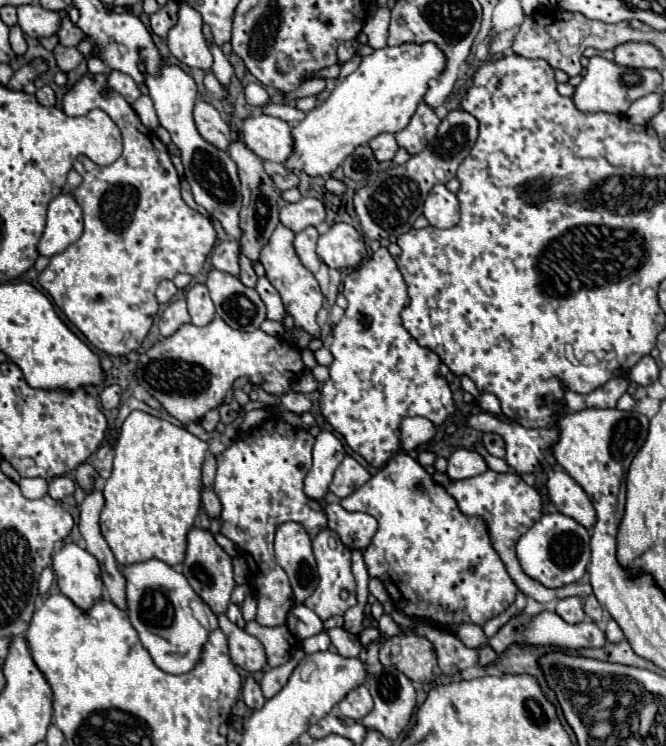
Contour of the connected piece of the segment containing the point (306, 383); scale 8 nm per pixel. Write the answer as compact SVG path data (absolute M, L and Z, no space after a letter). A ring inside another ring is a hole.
M305 373L293 383L293 391L299 391L299 393L313 393L317 389L319 389L319 383L315 381L313 373Z

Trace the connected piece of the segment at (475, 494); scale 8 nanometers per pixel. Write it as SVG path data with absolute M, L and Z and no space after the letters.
M487 469L481 475L445 485L445 491L457 501L459 511L463 515L481 517L485 521L493 549L499 553L507 573L511 575L513 583L517 585L517 589L525 597L533 597L539 603L549 603L555 597L565 599L565 597L575 595L575 597L585 599L587 595L591 595L591 585L589 583L571 583L571 585L565 585L565 587L559 587L559 589L549 589L549 587L543 587L541 583L537 583L535 579L531 579L523 573L519 561L515 559L515 543L517 543L517 537L521 537L521 533L525 533L525 529L529 529L535 521L541 519L543 499L539 495L539 491L535 487L527 485L519 475L515 475L515 473L495 473L495 471Z

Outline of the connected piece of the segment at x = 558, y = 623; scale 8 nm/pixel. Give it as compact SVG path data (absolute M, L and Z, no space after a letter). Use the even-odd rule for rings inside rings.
M541 611L539 615L525 619L519 615L515 615L507 625L501 627L501 631L497 635L493 635L491 639L483 637L483 645L493 647L495 653L503 653L511 643L529 643L529 645L555 645L555 647L563 647L563 649L583 649L583 647L603 647L607 643L603 631L593 623L593 621L581 621L577 625L569 625L565 621L561 621L561 617L557 617L557 613L549 613L549 611Z

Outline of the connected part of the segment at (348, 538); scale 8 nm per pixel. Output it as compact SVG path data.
M329 503L325 513L329 529L333 529L349 549L363 551L377 531L377 521L369 513L349 513L339 503Z

